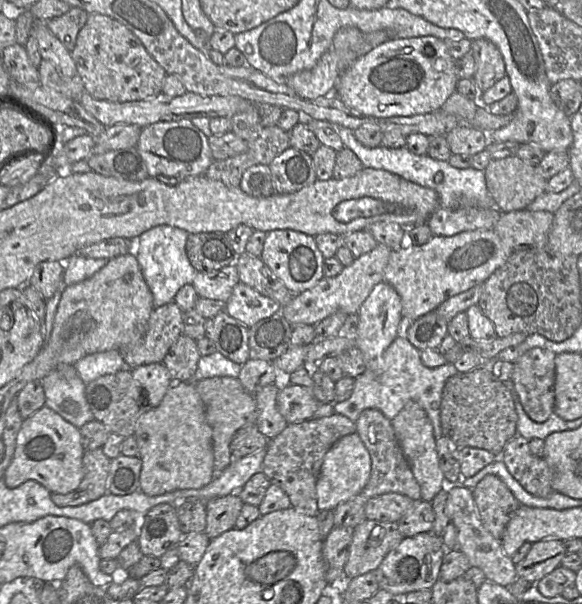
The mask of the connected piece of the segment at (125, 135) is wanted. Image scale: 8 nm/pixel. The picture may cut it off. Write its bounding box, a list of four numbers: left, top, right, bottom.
[92,124,142,154]

